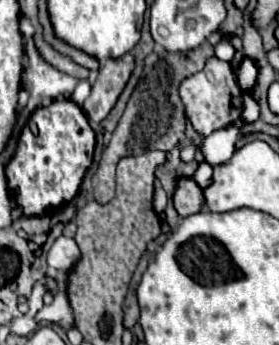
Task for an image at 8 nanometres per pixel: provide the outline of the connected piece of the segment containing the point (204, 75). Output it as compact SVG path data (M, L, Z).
M212 57L212 61L208 61L208 65L196 73L196 77L190 77L188 81L182 81L180 85L180 97L186 105L186 115L194 127L194 131L206 139L208 135L212 135L218 129L230 127L232 123L236 123L244 111L244 99L242 99L242 89L236 81L234 69L230 63L220 61L216 57Z

